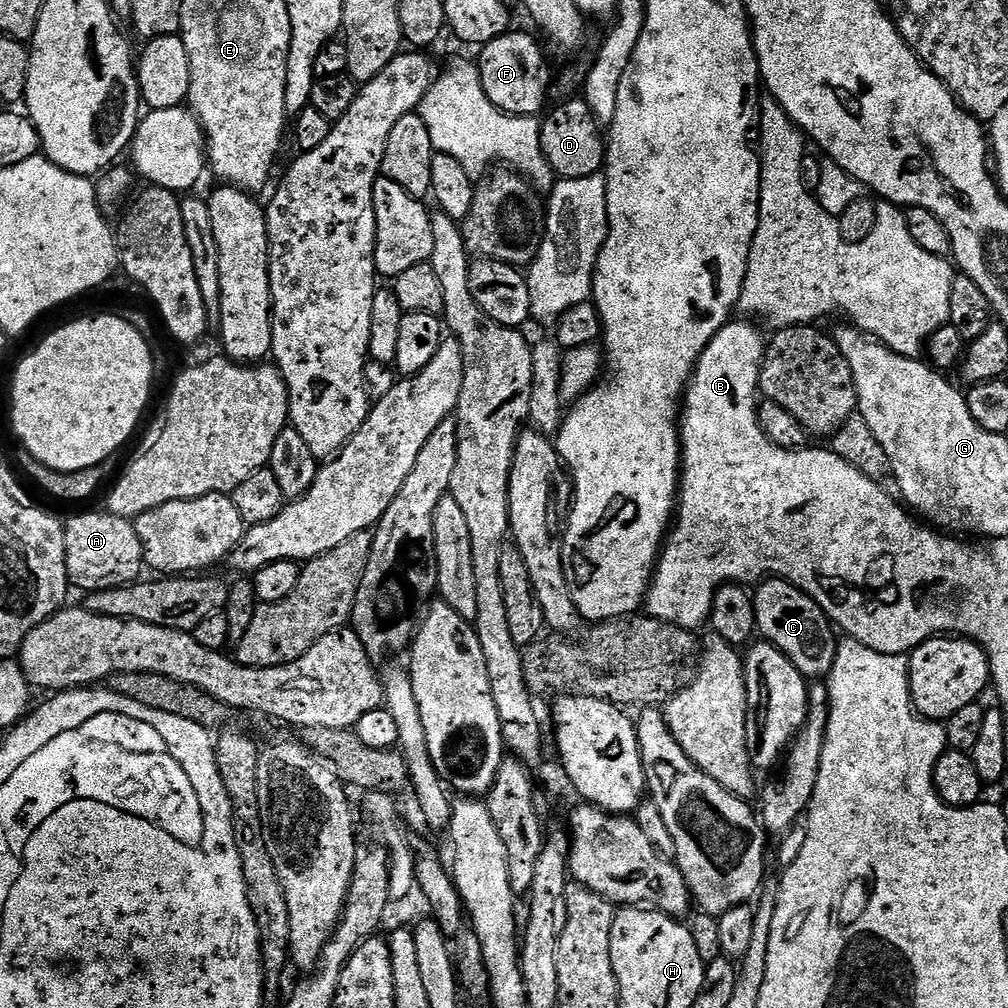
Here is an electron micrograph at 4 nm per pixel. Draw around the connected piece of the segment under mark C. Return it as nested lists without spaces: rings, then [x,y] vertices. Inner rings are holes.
[[[765,579],[755,589],[753,608],[756,611],[756,626],[759,635],[767,643],[782,650],[782,654],[786,654],[786,658],[794,662],[794,666],[802,675],[806,678],[828,676],[834,666],[838,636],[828,615],[803,590],[794,587],[786,580]]]

